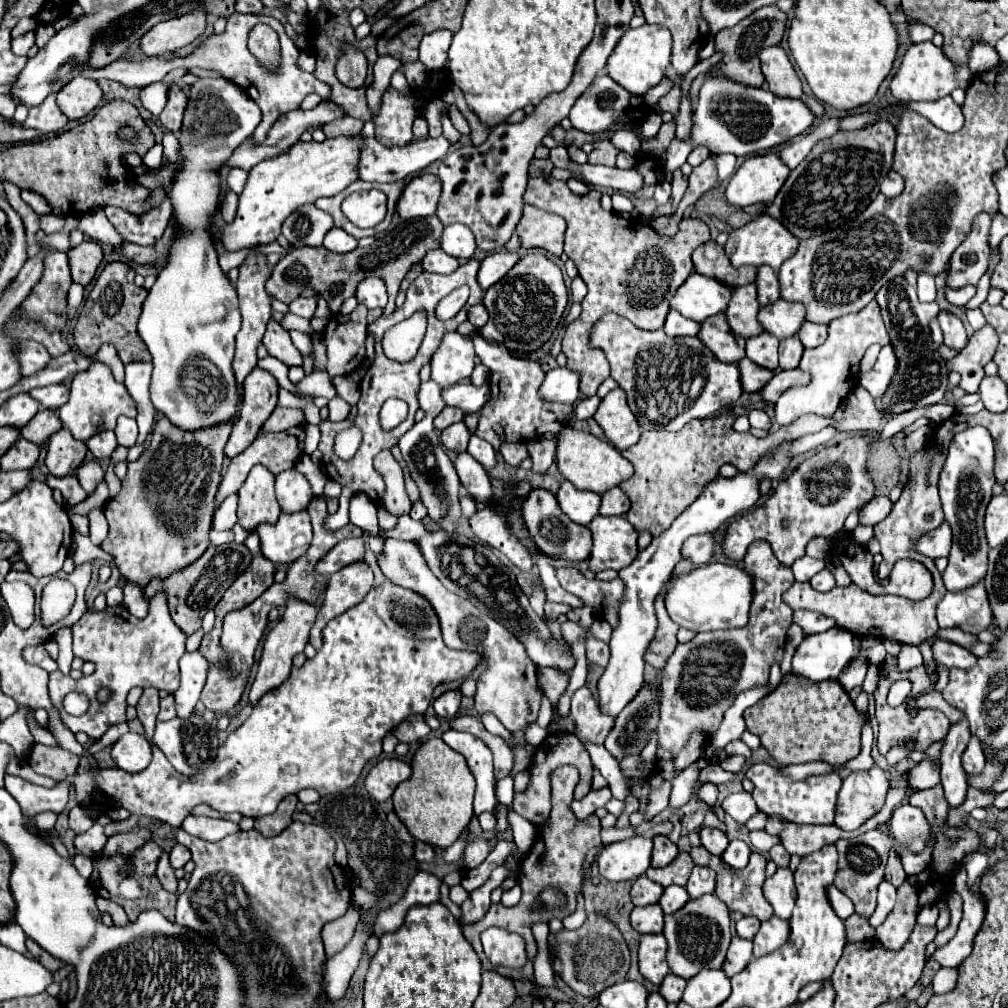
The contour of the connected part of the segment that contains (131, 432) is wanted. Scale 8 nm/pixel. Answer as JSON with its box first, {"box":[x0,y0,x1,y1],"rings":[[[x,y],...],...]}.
{"box":[115,416,137,448],"rings":[[[119,416],[115,434],[117,434],[117,442],[119,442],[121,446],[125,446],[125,448],[135,446],[135,442],[137,442],[137,422],[135,422],[133,418]]]}

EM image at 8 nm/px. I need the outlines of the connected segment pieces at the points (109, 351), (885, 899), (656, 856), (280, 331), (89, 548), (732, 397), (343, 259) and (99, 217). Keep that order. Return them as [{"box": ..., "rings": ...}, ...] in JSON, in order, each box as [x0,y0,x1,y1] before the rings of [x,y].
[{"box":[97,344,123,382],"rings":[[[103,344],[97,352],[97,360],[101,360],[103,364],[107,364],[115,376],[117,382],[123,382],[123,362],[119,360],[115,348],[111,344]]]},{"box":[868,880,895,928],"rings":[[[883,880],[883,882],[879,884],[877,910],[875,910],[875,914],[868,919],[868,922],[872,927],[876,928],[885,920],[889,908],[893,908],[893,902],[895,902],[895,886],[891,886],[891,882]]]},{"box":[651,834,679,868],"rings":[[[657,834],[653,836],[653,856],[651,856],[651,866],[653,868],[661,868],[667,866],[675,860],[675,854],[679,854],[679,848],[675,842],[669,840],[669,836]]]},{"box":[263,320,303,366],"rings":[[[269,320],[267,332],[263,336],[263,344],[265,344],[265,348],[269,350],[271,356],[275,356],[277,360],[285,362],[287,366],[301,366],[303,364],[301,352],[293,344],[289,332],[279,322]]]},{"box":[73,529,113,566],"rings":[[[73,529],[73,541],[77,544],[75,554],[73,555],[76,566],[97,558],[105,562],[113,561],[113,557],[101,550],[99,546],[94,545],[89,536],[83,536],[75,529]]]},{"box":[591,314,743,430],"rings":[[[605,314],[593,328],[591,344],[605,352],[611,364],[611,378],[627,392],[627,404],[637,416],[639,426],[645,430],[681,430],[691,420],[709,418],[723,406],[731,406],[743,392],[737,364],[719,362],[715,354],[695,336],[669,338],[663,330],[639,330],[637,326],[627,322],[627,318],[619,318],[617,314]]]},{"box":[265,216,443,314],"rings":[[[427,216],[427,218],[401,222],[393,232],[387,232],[383,238],[377,238],[373,242],[373,246],[369,246],[365,250],[355,248],[353,252],[347,252],[347,254],[333,254],[333,252],[325,250],[323,246],[319,246],[319,248],[301,246],[301,248],[291,250],[285,258],[279,260],[279,264],[273,268],[271,278],[267,280],[265,288],[271,298],[277,298],[285,304],[299,298],[303,288],[311,288],[327,300],[329,308],[335,314],[335,312],[339,312],[339,306],[347,298],[355,296],[357,284],[361,280],[365,280],[369,276],[379,276],[387,284],[389,296],[395,302],[395,296],[399,292],[399,284],[405,278],[405,274],[409,272],[409,268],[415,262],[421,262],[429,250],[439,248],[441,232],[443,232],[443,224],[439,222],[439,218]]]},{"box":[77,210,121,248],"rings":[[[103,210],[91,212],[91,214],[87,214],[87,218],[81,218],[77,224],[77,230],[81,230],[87,238],[91,238],[95,242],[113,244],[115,248],[121,246],[121,238],[119,238],[119,234],[115,234],[115,228],[109,224]]]}]

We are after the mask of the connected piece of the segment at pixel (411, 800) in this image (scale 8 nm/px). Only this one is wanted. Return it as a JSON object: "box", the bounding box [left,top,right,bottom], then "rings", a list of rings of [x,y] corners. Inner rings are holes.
{"box":[393,738,475,848],"rings":[[[429,738],[415,750],[411,770],[411,778],[401,782],[393,794],[393,808],[415,840],[449,848],[473,818],[475,778],[467,770],[465,758],[441,738]]]}

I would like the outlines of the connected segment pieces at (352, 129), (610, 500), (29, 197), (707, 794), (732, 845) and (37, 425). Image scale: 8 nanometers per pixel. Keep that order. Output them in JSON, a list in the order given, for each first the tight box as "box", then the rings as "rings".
[{"box":[323,118,363,138],"rings":[[[341,118],[337,122],[331,122],[331,124],[325,124],[323,126],[323,132],[327,138],[335,138],[335,136],[345,136],[345,134],[359,134],[361,128],[363,128],[363,120],[355,120],[355,118]]]},{"box":[599,486,629,516],"rings":[[[615,486],[615,490],[607,490],[607,494],[601,496],[599,514],[603,514],[603,516],[623,516],[627,510],[629,510],[629,498],[619,486]]]},{"box":[21,190,51,214],"rings":[[[23,190],[23,192],[21,192],[21,198],[23,198],[37,214],[47,214],[47,212],[51,212],[51,206],[49,206],[39,194],[33,194],[33,192]]]},{"box":[695,782,719,806],"rings":[[[705,782],[705,784],[701,784],[701,786],[697,788],[695,794],[697,794],[699,800],[707,802],[709,806],[713,806],[713,804],[717,802],[717,794],[719,794],[719,790],[717,790],[717,784],[713,784],[713,782]]]},{"box":[721,840,751,868],"rings":[[[731,840],[721,858],[723,858],[725,864],[729,864],[731,868],[745,868],[745,866],[747,866],[747,860],[749,860],[749,854],[751,854],[751,850],[749,850],[749,846],[747,846],[745,842],[741,842],[741,840]]]},{"box":[21,410,61,446],"rings":[[[39,410],[35,414],[35,418],[27,426],[23,426],[21,434],[27,440],[35,442],[37,446],[43,446],[51,438],[51,434],[55,434],[59,430],[61,430],[59,414],[55,410]]]}]

